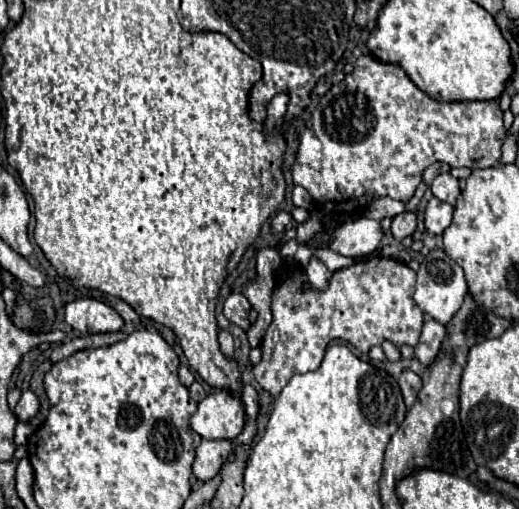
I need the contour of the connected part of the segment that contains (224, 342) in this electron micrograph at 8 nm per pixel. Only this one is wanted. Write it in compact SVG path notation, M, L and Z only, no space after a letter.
M222 330L218 333L218 342L220 350L226 357L233 357L234 355L234 340L230 333L226 330Z

